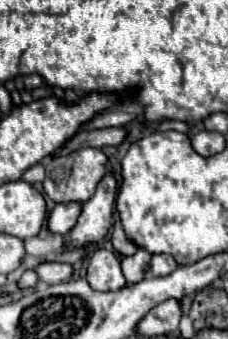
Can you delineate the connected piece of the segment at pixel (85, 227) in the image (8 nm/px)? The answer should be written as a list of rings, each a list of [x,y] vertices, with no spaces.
[[[108,173],[100,183],[90,201],[82,205],[78,223],[68,231],[64,239],[66,249],[100,243],[112,227],[112,209],[116,201],[116,179]]]

